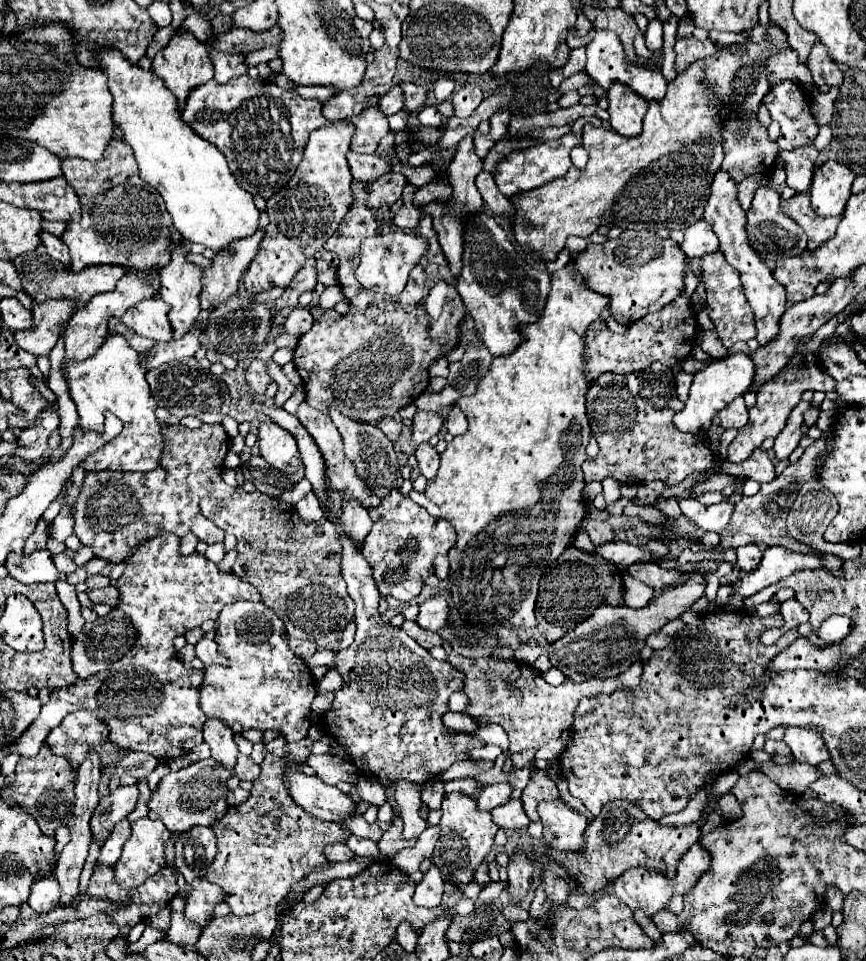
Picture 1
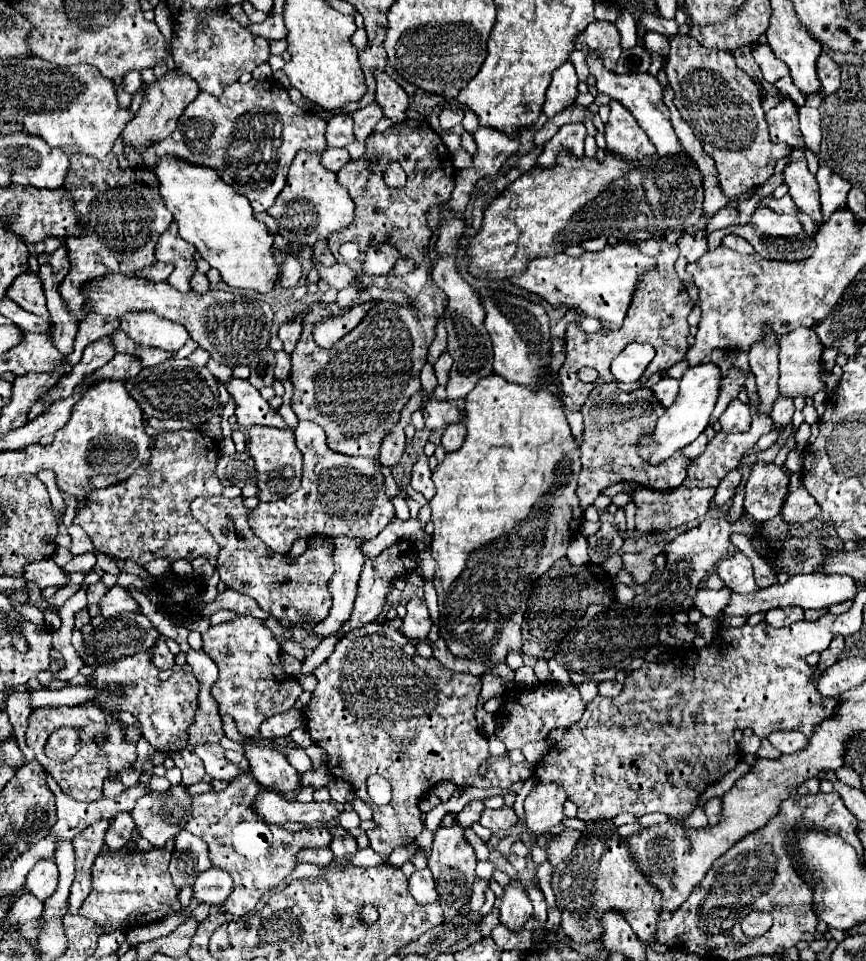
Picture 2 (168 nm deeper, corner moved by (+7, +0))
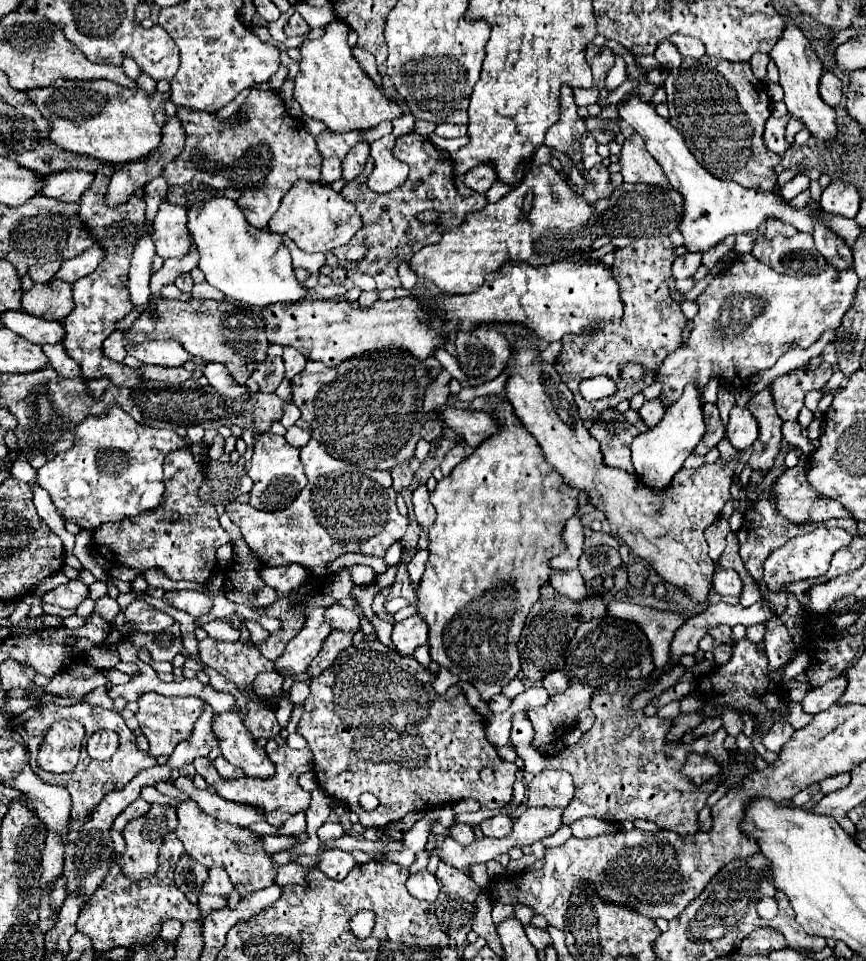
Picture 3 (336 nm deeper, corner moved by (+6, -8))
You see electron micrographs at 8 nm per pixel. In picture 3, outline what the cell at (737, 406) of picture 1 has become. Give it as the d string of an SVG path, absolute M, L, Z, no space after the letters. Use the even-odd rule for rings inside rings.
M734 406L730 410L730 422L726 426L726 438L738 450L746 450L758 438L758 424L746 408Z

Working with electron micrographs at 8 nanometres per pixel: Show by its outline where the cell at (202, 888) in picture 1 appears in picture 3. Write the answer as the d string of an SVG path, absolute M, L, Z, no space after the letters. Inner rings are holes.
M212 868L208 880L206 880L204 886L202 886L202 892L214 894L214 896L222 896L222 898L224 898L224 896L228 896L228 894L232 892L232 888L234 888L234 886L232 886L232 882L230 882L226 870Z

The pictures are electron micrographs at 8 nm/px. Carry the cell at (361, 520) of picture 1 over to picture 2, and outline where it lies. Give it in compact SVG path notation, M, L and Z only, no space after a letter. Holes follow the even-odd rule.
M339 536L333 538L333 544L335 544L335 552L333 552L335 574L329 580L329 590L333 592L333 608L329 616L323 622L315 624L313 628L313 636L319 640L339 630L339 626L349 618L357 594L359 574L365 562L357 540Z

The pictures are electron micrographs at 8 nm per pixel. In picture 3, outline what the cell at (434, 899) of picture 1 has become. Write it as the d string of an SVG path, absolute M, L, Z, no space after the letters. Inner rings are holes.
M428 870L412 874L406 882L406 888L414 898L426 900L426 902L434 902L438 898L438 892L440 892L434 874L430 874Z

